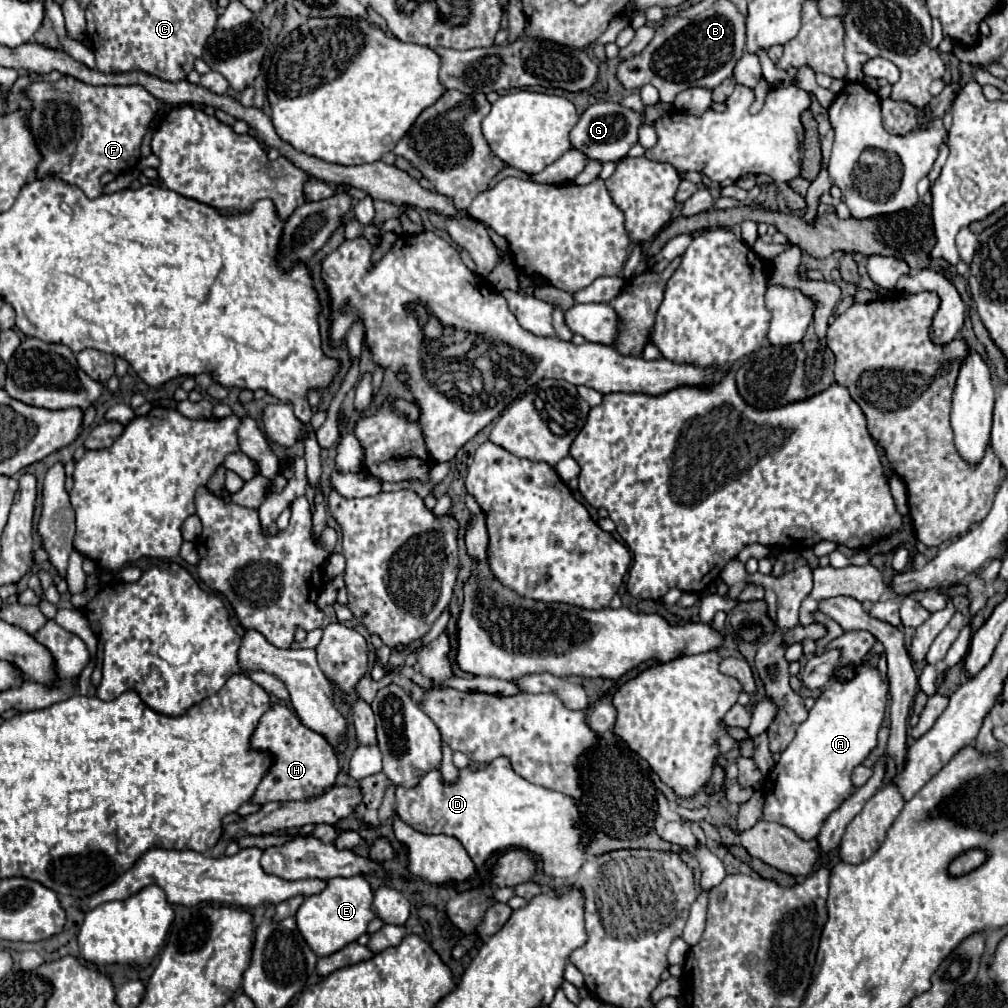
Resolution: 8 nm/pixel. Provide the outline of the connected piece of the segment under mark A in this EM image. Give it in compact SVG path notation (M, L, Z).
M870 663L856 665L854 677L848 681L834 679L816 699L808 719L798 727L794 741L768 774L762 819L792 829L800 839L814 839L824 819L854 793L850 781L852 769L876 747L886 703L888 683Z

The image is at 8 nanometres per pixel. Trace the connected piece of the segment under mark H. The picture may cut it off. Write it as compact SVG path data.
M272 703L272 707L262 715L256 725L250 747L254 751L264 751L272 757L272 765L262 777L250 803L264 805L268 801L306 801L322 795L326 789L334 787L336 775L340 771L338 759L326 739L310 729L306 729L298 717L284 705Z

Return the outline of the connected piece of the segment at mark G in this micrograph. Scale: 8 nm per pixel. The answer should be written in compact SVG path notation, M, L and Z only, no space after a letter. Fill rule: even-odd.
M602 101L596 105L590 105L578 119L576 127L570 131L570 143L574 149L582 151L588 161L598 161L600 165L608 161L618 161L626 157L630 147L638 141L638 125L642 123L642 117L634 113L632 109L622 107L620 103Z

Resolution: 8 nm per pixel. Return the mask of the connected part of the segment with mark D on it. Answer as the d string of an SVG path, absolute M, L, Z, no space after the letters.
M504 757L494 759L484 769L470 769L470 767L460 769L458 779L454 783L444 781L440 771L432 769L426 775L422 775L422 779L414 787L398 785L396 803L398 803L398 819L402 819L412 829L420 833L444 833L460 839L460 843L464 845L476 867L482 867L490 855L506 851L510 847L538 853L544 861L544 873L556 879L570 879L584 863L586 839L582 839L580 835L582 829L576 827L580 823L580 813L576 809L576 803L558 791L550 791L540 785L528 783L526 779L522 779L512 771L510 761Z

